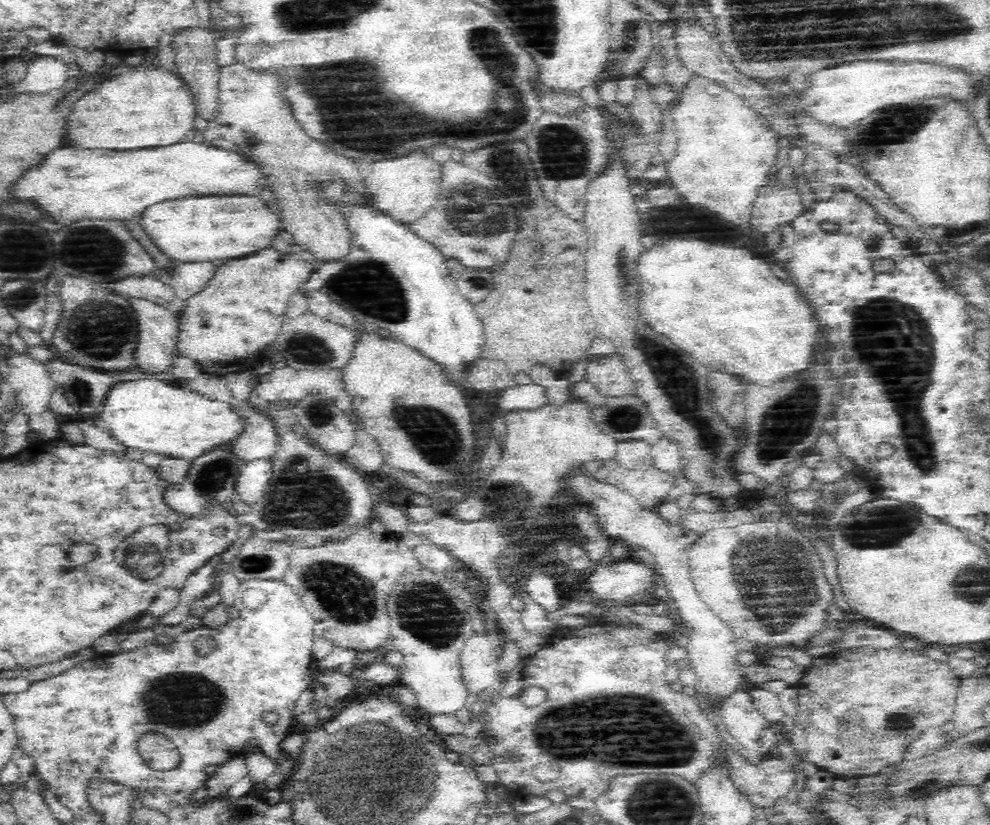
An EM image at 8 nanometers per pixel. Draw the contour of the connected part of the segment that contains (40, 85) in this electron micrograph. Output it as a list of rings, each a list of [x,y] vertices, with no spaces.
[[[46,55],[27,59],[26,74],[13,86],[13,92],[23,95],[48,95],[65,86],[69,79],[68,64]]]

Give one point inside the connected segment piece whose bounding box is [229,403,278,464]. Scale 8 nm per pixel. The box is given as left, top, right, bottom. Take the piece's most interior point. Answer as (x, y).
(258, 442)

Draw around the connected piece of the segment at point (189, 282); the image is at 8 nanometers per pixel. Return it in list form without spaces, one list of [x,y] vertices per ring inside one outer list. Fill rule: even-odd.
[[[212,261],[202,262],[175,262],[169,268],[171,272],[171,284],[177,299],[189,299],[214,276],[217,268]]]

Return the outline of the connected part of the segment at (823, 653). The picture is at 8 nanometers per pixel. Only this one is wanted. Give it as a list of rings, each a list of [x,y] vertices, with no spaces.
[[[916,646],[912,650],[907,651],[902,648],[894,648],[894,650],[875,650],[874,648],[854,648],[852,650],[852,668],[858,676],[854,676],[854,680],[848,680],[848,649],[840,650],[816,650],[807,654],[806,657],[806,670],[803,674],[803,678],[794,686],[798,688],[797,698],[797,712],[793,716],[794,728],[791,732],[791,751],[794,752],[794,756],[798,760],[806,761],[815,765],[816,769],[824,770],[834,774],[834,776],[846,776],[846,774],[852,774],[852,776],[872,776],[878,774],[884,768],[897,766],[902,763],[904,756],[904,750],[914,742],[918,740],[918,737],[922,732],[928,730],[928,728],[936,726],[947,726],[951,723],[955,701],[958,693],[958,676],[954,672],[950,672],[947,660],[944,662],[938,662],[938,660],[932,660],[928,656],[922,656],[922,652],[918,650]]]

